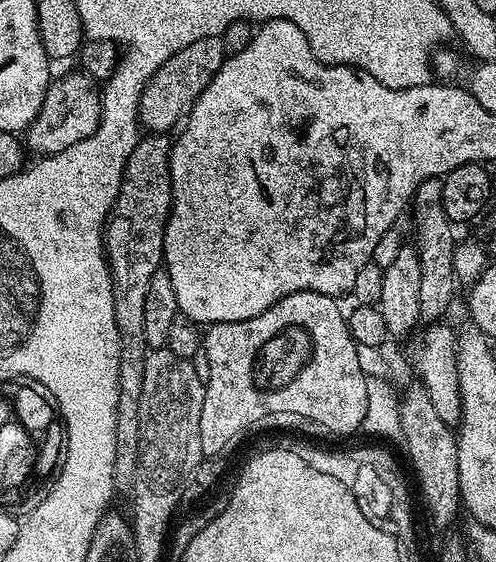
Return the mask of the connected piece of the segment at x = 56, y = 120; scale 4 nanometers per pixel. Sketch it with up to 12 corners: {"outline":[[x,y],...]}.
{"outline":[[89,74],[53,77],[26,131],[36,156],[100,127],[102,90]]}

